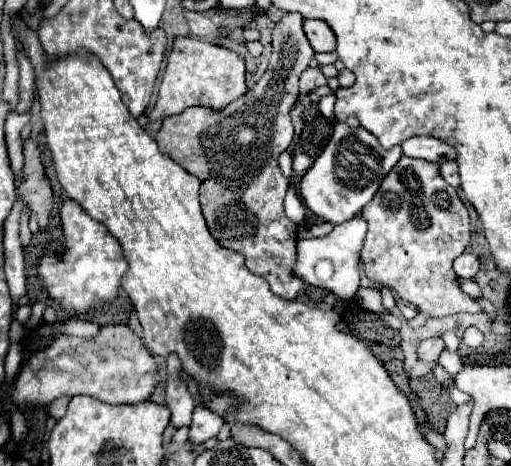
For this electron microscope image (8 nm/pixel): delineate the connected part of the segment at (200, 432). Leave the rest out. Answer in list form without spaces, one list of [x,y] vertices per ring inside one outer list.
[[[195,407],[189,439],[193,443],[205,443],[207,439],[211,439],[211,437],[215,437],[219,433],[223,423],[225,423],[223,417],[219,417],[217,413],[209,411],[207,407]]]

